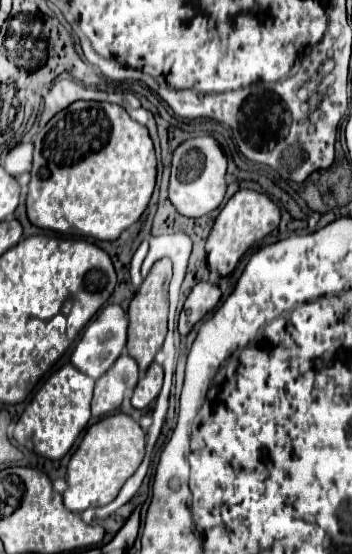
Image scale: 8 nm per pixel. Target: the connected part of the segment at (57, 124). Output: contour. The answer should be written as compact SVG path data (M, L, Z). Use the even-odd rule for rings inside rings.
M74 101L56 113L34 139L34 163L28 183L28 219L40 229L80 233L102 241L114 241L144 213L156 181L156 155L144 125L136 123L120 105L98 101Z

